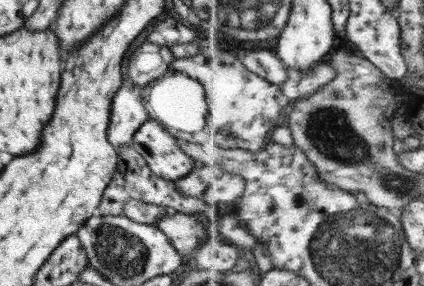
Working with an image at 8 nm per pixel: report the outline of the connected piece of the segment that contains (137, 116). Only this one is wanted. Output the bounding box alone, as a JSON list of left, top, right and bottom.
[106,79,147,150]

